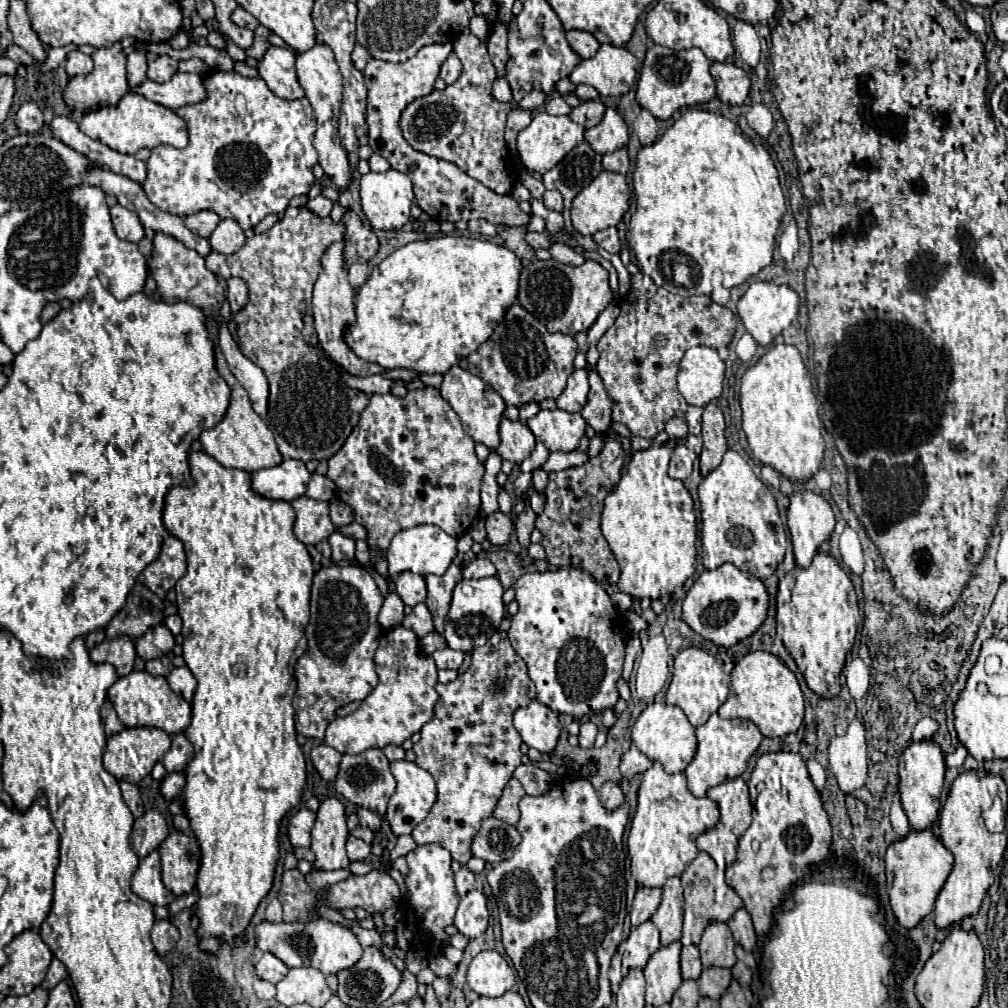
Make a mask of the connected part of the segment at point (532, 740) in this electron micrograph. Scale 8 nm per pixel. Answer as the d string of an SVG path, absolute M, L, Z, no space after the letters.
M531 700L529 706L517 708L513 714L513 726L529 748L537 748L545 754L555 750L561 726L557 712L549 710L545 704Z

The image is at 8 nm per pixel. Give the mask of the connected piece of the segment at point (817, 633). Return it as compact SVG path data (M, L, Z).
M819 552L813 558L813 564L803 570L795 568L779 582L777 592L777 634L781 634L781 640L789 654L793 656L797 668L801 670L807 686L821 698L837 698L841 692L841 670L845 666L847 656L851 654L851 648L855 644L857 626L861 622L861 612L857 606L857 594L855 588L847 576L847 572L837 564L837 560L829 554Z

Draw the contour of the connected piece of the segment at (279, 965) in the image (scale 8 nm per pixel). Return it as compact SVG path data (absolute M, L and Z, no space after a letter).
M265 952L263 958L255 964L255 974L259 978L267 980L267 982L273 982L273 984L277 984L279 980L283 980L287 972L289 972L289 968L279 958L275 958L269 952Z

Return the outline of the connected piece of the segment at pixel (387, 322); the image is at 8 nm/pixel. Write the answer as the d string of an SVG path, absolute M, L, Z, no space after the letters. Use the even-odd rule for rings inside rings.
M441 236L423 242L411 242L389 254L373 268L367 282L359 288L355 312L357 324L345 332L345 342L363 360L383 368L409 368L421 374L445 374L459 360L467 358L489 340L493 328L501 322L509 306L517 300L521 260L489 240L469 236Z

